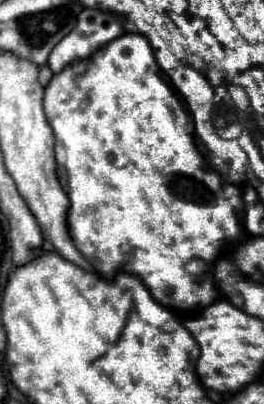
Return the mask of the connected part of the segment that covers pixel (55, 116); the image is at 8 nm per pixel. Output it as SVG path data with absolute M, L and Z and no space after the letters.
M121 34L119 38L111 40L103 48L99 48L95 54L91 54L85 60L75 60L69 66L65 66L61 72L53 74L51 82L45 86L45 116L53 128L55 134L55 160L57 160L57 176L63 192L69 196L69 210L67 210L67 230L81 254L89 260L89 264L103 274L103 278L113 278L117 270L135 274L143 280L143 284L149 288L151 296L165 306L171 312L177 314L191 314L201 312L207 304L219 298L219 292L213 286L211 272L215 266L215 258L225 252L225 248L241 238L245 238L243 218L241 218L241 206L243 206L243 194L241 186L227 184L221 180L221 176L203 160L199 150L195 148L195 128L191 114L181 102L181 96L175 94L171 80L166 74L161 78L161 68L155 62L153 50L145 36L141 34Z

